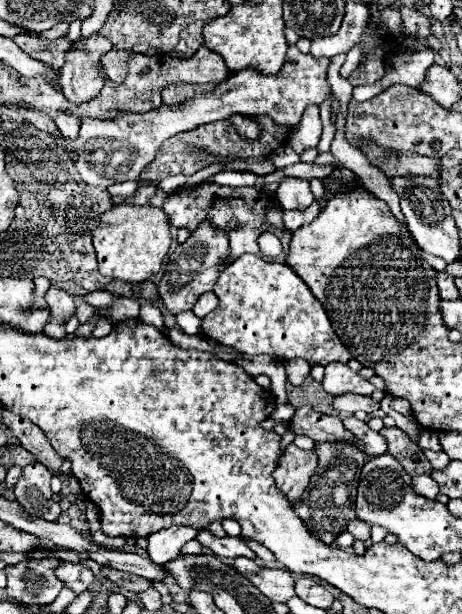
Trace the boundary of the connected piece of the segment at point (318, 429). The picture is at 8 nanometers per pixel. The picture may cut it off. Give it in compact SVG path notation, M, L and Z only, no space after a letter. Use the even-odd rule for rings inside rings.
M312 407L296 409L294 417L286 425L294 435L306 435L314 441L348 441L356 445L356 439L344 429L340 417L318 413Z

